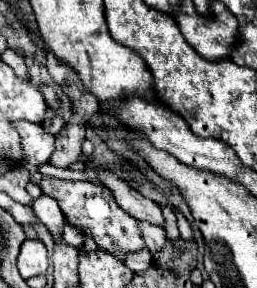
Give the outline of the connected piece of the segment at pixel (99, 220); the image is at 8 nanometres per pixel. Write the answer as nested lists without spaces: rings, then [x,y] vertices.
[[[43,176],[39,186],[41,186],[43,194],[49,194],[59,202],[59,208],[65,214],[65,220],[71,226],[75,226],[81,232],[89,232],[93,236],[95,244],[101,250],[117,256],[117,260],[125,262],[127,254],[139,252],[139,250],[145,248],[145,240],[143,240],[141,228],[139,228],[139,220],[129,216],[125,210],[121,210],[115,202],[113,194],[109,192],[109,188],[105,188],[103,184],[99,184],[99,182],[57,180],[57,178],[51,178],[51,176]]]

